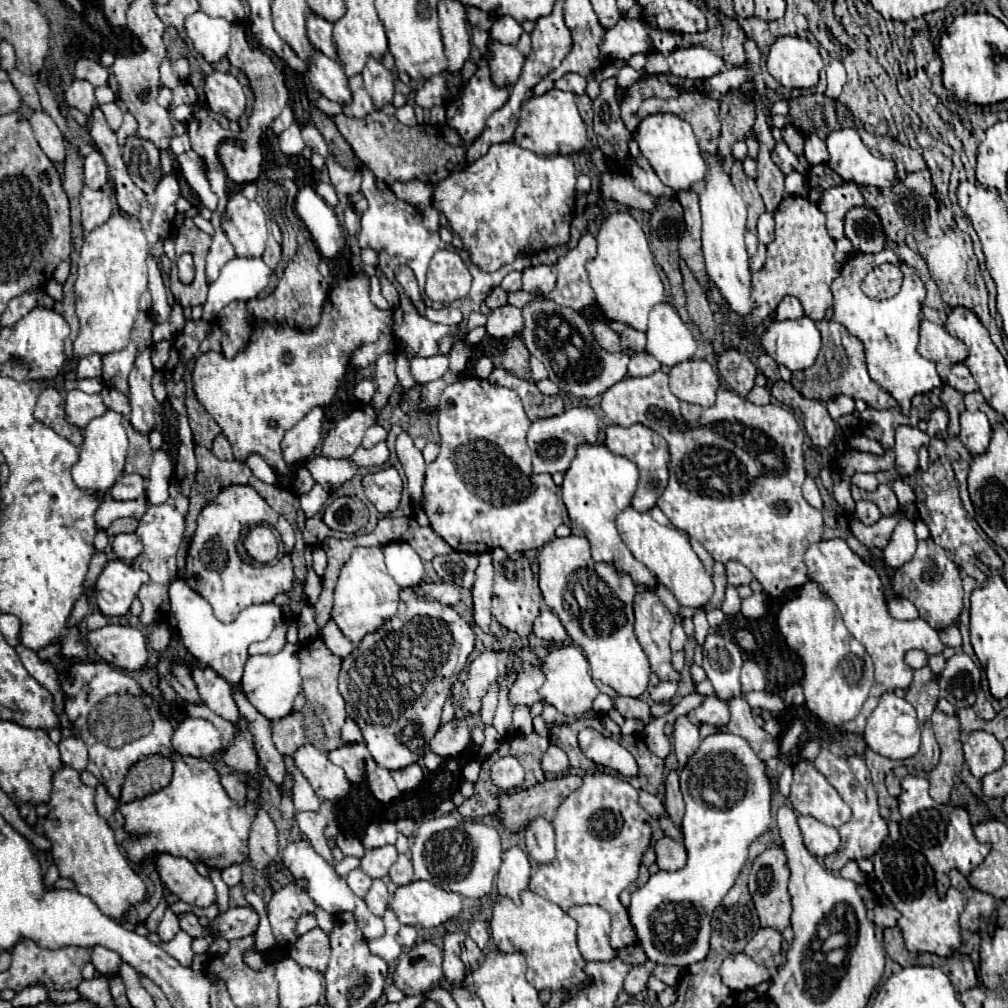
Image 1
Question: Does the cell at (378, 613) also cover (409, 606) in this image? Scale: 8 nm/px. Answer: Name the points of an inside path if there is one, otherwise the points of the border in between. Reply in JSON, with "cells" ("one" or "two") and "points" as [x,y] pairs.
{"cells":"two","points":[[355,644],[361,642],[361,640],[367,634],[377,631],[386,621],[389,621],[397,613],[398,603],[400,602],[401,590]]}

